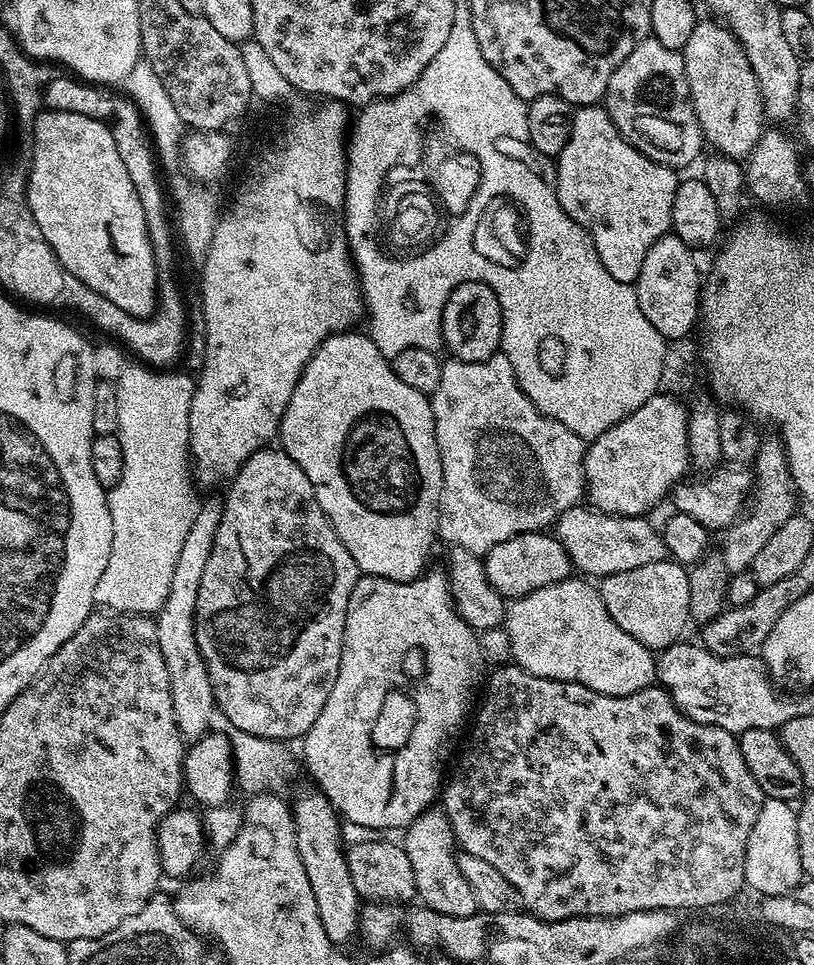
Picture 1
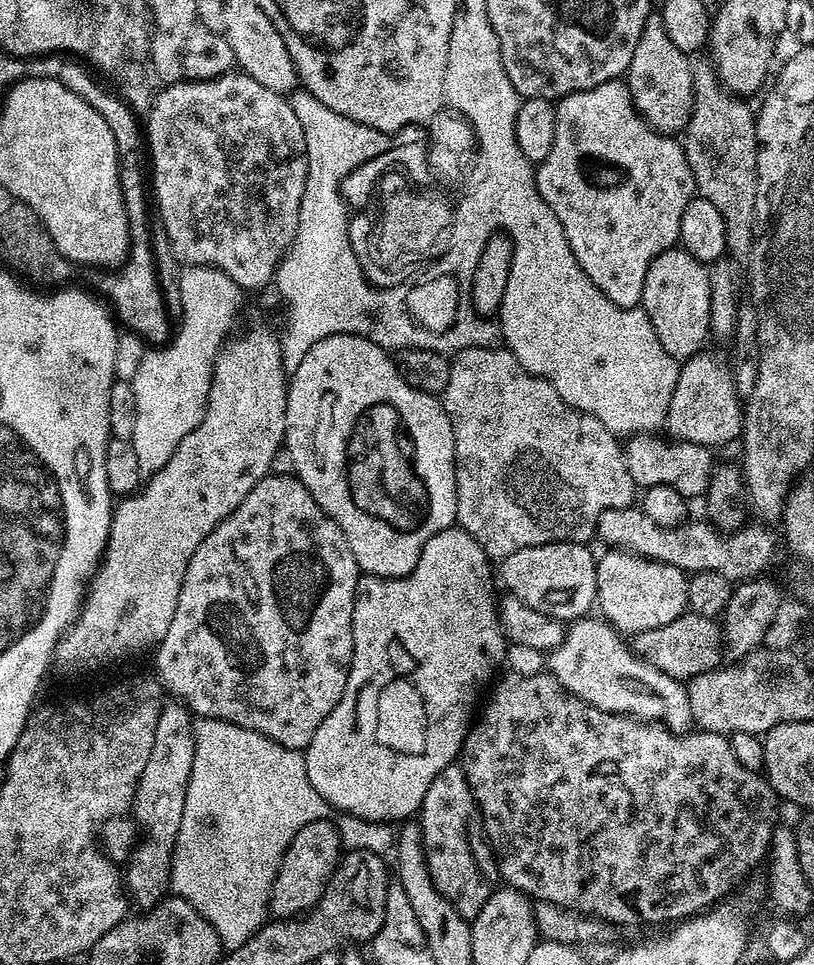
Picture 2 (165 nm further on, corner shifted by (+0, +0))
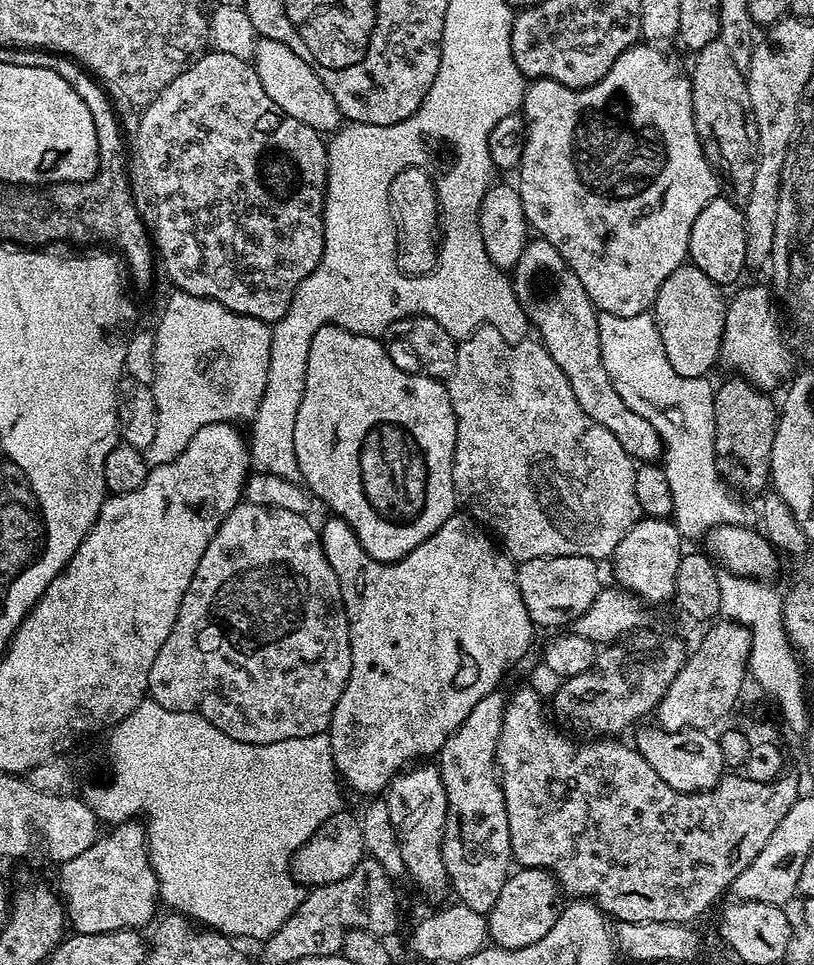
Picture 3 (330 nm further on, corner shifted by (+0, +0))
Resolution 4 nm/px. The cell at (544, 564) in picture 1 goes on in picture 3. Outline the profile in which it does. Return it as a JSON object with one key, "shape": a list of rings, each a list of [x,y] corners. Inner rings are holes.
{"shape":[[[543,556],[523,561],[516,569],[516,581],[533,625],[560,630],[586,614],[602,587],[596,568],[597,561],[585,556]]]}

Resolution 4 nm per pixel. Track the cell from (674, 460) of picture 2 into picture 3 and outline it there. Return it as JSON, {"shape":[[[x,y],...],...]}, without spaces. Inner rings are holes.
{"shape":[[[539,238],[529,239],[524,247],[522,258],[518,258],[516,267],[511,269],[512,289],[518,302],[528,316],[529,325],[540,331],[539,343],[558,362],[558,370],[566,374],[570,382],[570,390],[574,390],[574,398],[578,398],[578,406],[598,422],[598,426],[606,426],[614,438],[622,445],[622,450],[632,456],[636,462],[656,462],[665,451],[660,441],[658,430],[642,418],[642,414],[634,414],[626,402],[614,390],[610,382],[610,374],[602,366],[602,350],[598,334],[598,309],[590,302],[582,282],[578,282],[578,274],[568,268],[568,263],[550,246],[550,242]]]}

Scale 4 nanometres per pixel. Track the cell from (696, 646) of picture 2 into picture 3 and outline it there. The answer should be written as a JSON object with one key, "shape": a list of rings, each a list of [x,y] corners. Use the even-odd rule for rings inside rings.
{"shape":[[[637,630],[615,642],[609,643],[609,648],[601,647],[596,653],[596,662],[590,670],[582,670],[582,674],[567,677],[561,683],[555,696],[551,697],[550,708],[558,715],[568,715],[580,728],[589,728],[604,738],[612,738],[617,734],[624,734],[628,727],[631,729],[639,716],[651,713],[660,704],[660,699],[666,694],[670,682],[682,670],[686,659],[686,647],[676,636],[667,636],[664,632],[648,632]]]}

